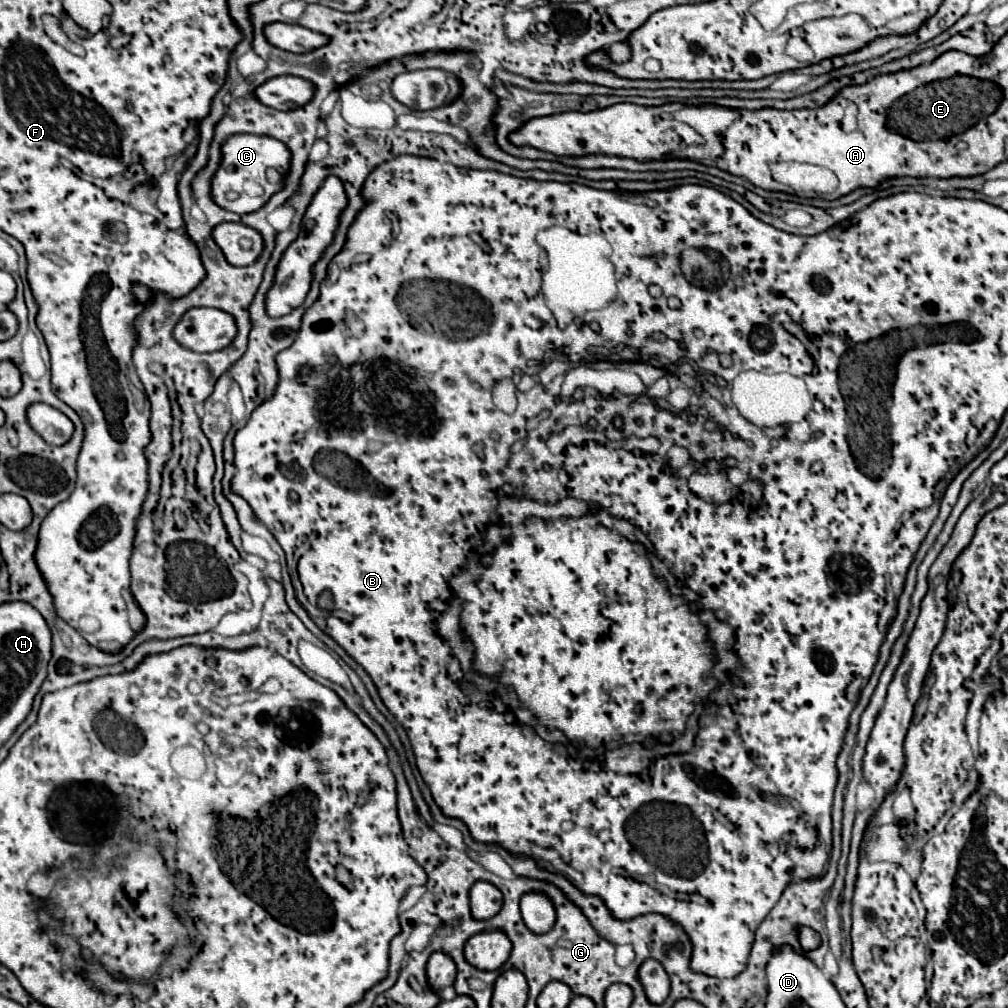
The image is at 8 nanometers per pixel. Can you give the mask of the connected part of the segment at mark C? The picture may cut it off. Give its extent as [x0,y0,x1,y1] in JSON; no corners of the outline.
[213,135,291,213]

